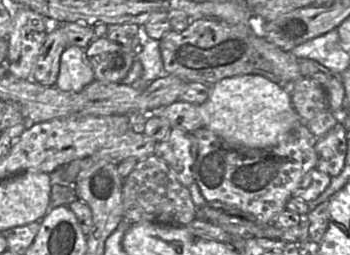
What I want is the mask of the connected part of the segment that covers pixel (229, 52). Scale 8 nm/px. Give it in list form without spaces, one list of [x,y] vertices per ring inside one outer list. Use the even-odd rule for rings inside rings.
[[[215,18],[191,20],[187,29],[181,32],[170,30],[159,43],[165,72],[185,82],[212,86],[228,77],[260,75],[292,94],[293,83],[282,80],[274,72],[272,65],[251,44],[248,38],[248,25],[233,26]]]

